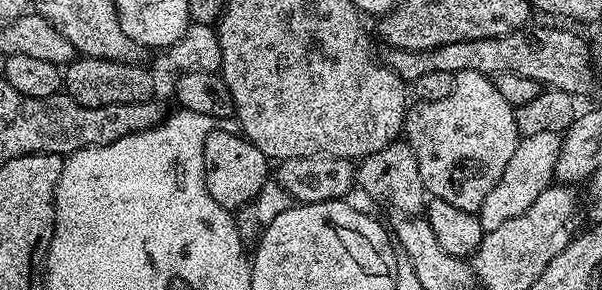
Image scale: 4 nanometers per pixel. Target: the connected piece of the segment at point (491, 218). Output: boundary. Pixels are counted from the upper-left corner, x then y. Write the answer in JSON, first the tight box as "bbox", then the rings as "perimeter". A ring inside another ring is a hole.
{"bbox":[476,132,561,232],"perimeter":[[[556,132],[519,138],[516,153],[512,153],[512,161],[508,161],[504,169],[504,177],[496,181],[496,189],[484,197],[482,206],[476,212],[483,232],[496,229],[496,225],[504,225],[504,221],[512,217],[520,217],[520,213],[524,213],[524,209],[528,209],[528,205],[532,205],[532,201],[536,201],[536,197],[540,197],[540,193],[555,182],[554,170],[561,144],[560,135]]]}

